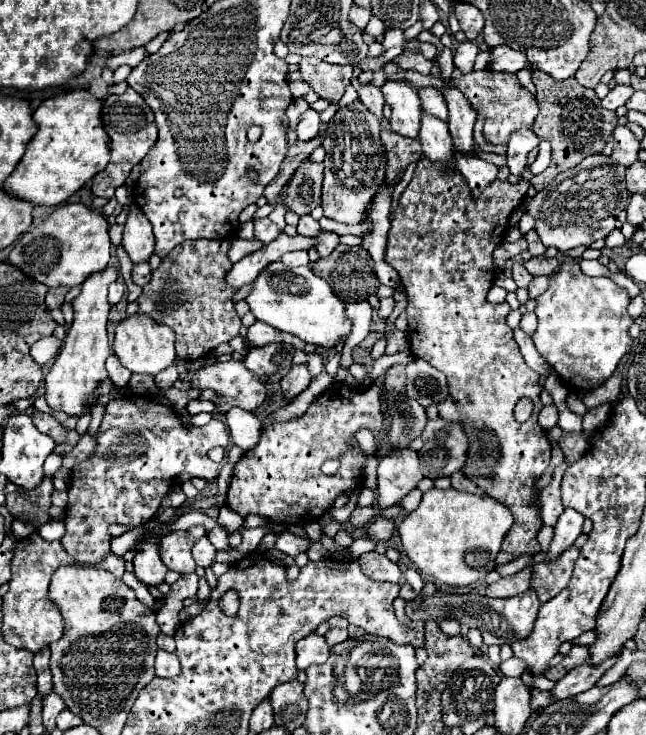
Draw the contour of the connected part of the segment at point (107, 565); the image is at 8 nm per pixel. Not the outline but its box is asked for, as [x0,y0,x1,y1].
[95,553,125,579]

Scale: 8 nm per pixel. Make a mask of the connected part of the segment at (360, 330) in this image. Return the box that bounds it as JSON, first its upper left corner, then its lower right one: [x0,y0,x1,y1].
[343,301,373,355]

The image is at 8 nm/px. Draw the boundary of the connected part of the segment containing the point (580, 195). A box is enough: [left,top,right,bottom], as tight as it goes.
[525,155,629,251]

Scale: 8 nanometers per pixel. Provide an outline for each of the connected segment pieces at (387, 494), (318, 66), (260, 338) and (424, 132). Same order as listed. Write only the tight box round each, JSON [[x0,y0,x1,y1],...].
[[377,449,423,509],[299,57,353,105],[247,321,305,351],[419,113,455,169]]

